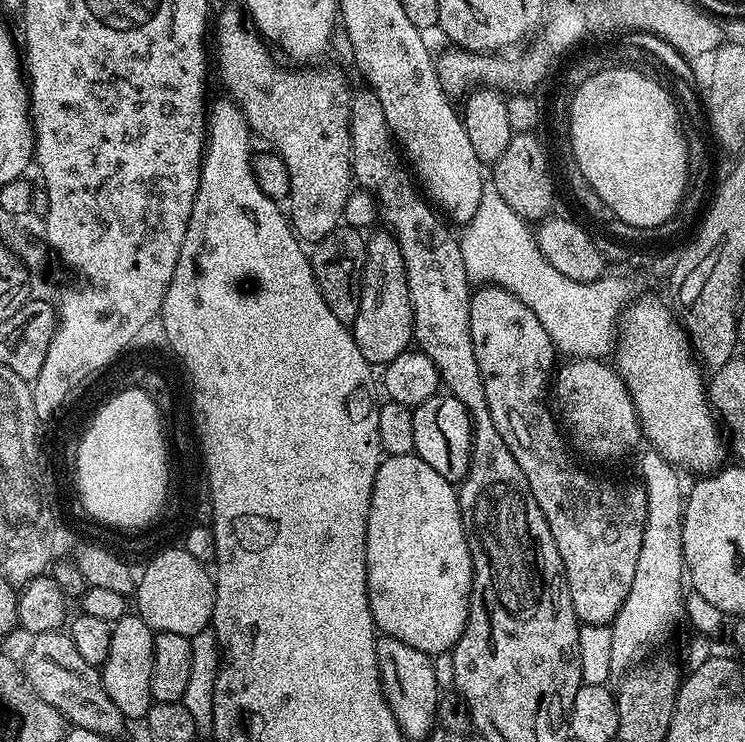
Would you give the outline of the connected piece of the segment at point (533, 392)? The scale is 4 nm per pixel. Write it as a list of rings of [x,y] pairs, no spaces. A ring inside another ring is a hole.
[[[491,282],[477,288],[480,289],[471,293],[470,338],[482,386],[486,390],[486,406],[490,410],[490,418],[498,429],[498,434],[502,434],[502,442],[506,442],[510,454],[514,454],[514,462],[522,466],[522,474],[526,474],[530,494],[534,494],[550,526],[554,546],[558,546],[558,554],[562,554],[564,577],[568,583],[570,602],[576,611],[576,619],[584,624],[611,625],[622,610],[634,579],[646,526],[647,492],[644,485],[636,480],[599,480],[598,477],[583,472],[572,461],[572,456],[560,437],[561,429],[558,427],[557,417],[549,401],[548,404],[544,401],[547,396],[549,399],[550,381],[558,364],[558,351],[552,345],[550,334],[546,334],[542,322],[538,322],[538,314],[534,314],[534,310],[530,310],[530,306],[526,306],[526,302],[522,302],[512,292]]]

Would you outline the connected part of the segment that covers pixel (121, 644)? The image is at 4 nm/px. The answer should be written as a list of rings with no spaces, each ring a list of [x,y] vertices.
[[[125,614],[112,624],[110,654],[106,654],[106,662],[102,665],[104,689],[106,694],[110,694],[114,706],[118,706],[118,710],[122,710],[129,721],[143,721],[154,703],[150,678],[154,666],[155,641],[152,627],[139,614]]]

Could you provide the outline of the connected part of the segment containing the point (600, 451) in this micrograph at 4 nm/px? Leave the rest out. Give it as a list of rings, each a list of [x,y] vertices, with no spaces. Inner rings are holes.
[[[577,357],[566,362],[554,376],[554,406],[563,427],[592,454],[618,456],[628,451],[639,442],[642,433],[633,400],[620,376],[609,363],[606,365],[597,357]]]

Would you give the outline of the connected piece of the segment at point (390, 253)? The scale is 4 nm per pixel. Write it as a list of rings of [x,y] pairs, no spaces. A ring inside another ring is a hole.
[[[373,231],[367,237],[368,253],[364,259],[364,273],[360,279],[360,301],[358,314],[350,325],[350,331],[362,358],[370,366],[389,364],[413,343],[412,303],[406,282],[406,270],[400,248],[391,231]],[[376,232],[376,233],[375,233]],[[377,364],[377,365],[376,365]]]

